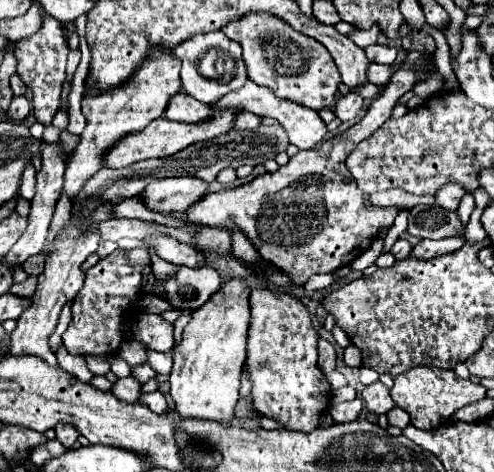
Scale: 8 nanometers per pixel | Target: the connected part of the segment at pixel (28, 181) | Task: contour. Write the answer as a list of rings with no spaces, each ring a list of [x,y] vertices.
[[[32,160],[26,166],[26,170],[24,171],[21,179],[21,185],[19,189],[20,196],[26,198],[26,200],[30,201],[36,192],[36,171],[33,166]]]

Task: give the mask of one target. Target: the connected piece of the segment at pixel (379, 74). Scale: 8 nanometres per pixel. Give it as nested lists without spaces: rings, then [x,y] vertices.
[[[370,64],[368,68],[368,80],[376,86],[386,86],[386,82],[390,82],[392,76],[392,68],[384,66],[384,64]]]

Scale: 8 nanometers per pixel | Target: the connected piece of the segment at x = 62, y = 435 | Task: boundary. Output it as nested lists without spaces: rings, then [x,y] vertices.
[[[58,424],[56,426],[56,440],[60,440],[66,448],[72,448],[72,444],[78,440],[80,432],[74,430],[72,424]]]

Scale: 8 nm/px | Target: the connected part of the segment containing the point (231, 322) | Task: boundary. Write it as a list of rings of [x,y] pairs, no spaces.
[[[242,280],[222,284],[222,290],[218,290],[210,302],[192,312],[182,342],[174,348],[174,366],[170,372],[170,394],[176,402],[174,410],[182,418],[214,420],[222,426],[232,422],[240,398],[240,372],[246,360],[248,326],[248,288]]]

